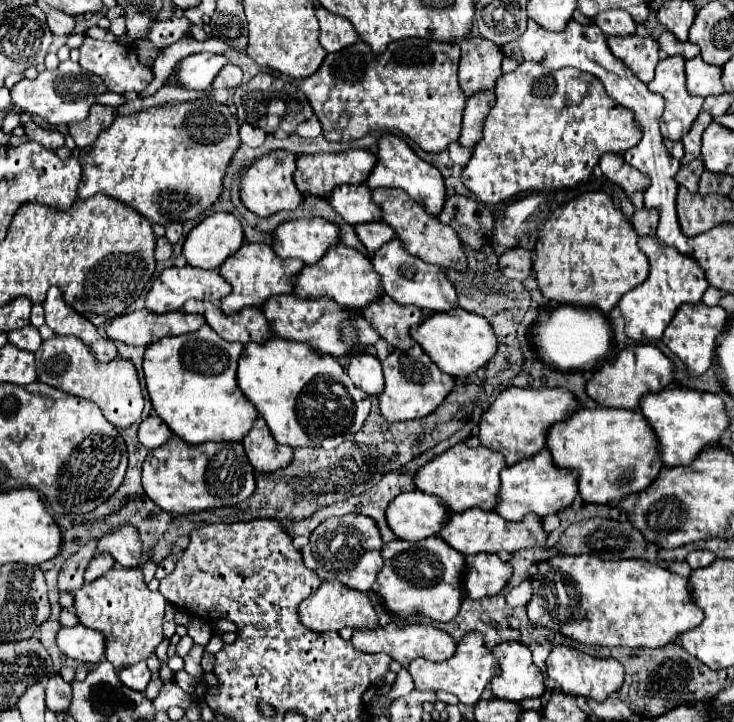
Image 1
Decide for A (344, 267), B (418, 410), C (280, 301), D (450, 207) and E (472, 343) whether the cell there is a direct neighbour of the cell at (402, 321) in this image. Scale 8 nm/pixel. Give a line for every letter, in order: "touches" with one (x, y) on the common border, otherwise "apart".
A: touches (373, 301)
B: touches (402, 348)
C: touches (370, 324)
D: apart
E: touches (413, 327)

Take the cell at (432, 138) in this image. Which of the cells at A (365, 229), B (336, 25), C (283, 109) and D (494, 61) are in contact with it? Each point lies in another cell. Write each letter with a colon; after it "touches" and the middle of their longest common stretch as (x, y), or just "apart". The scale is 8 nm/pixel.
A: apart
B: touches (343, 48)
C: touches (307, 100)
D: touches (457, 72)

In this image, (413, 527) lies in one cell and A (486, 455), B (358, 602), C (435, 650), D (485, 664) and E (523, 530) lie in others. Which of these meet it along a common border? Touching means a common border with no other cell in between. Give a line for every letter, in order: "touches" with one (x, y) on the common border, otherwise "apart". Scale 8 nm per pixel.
A: touches (435, 496)
B: apart
C: apart
D: apart
E: touches (443, 523)

